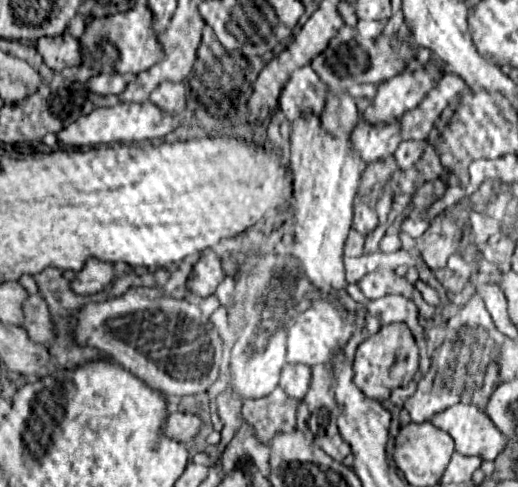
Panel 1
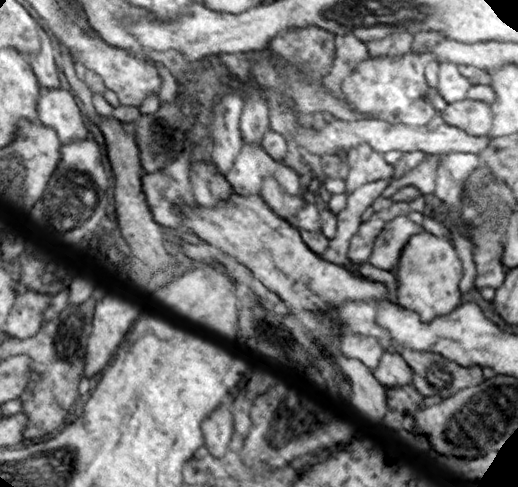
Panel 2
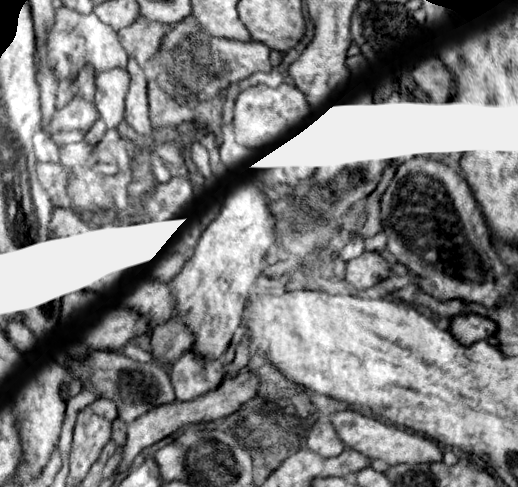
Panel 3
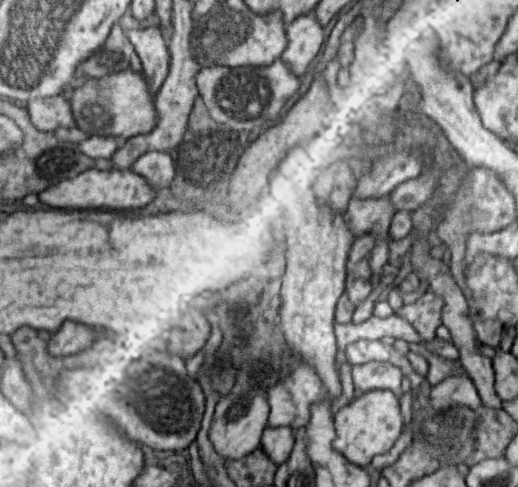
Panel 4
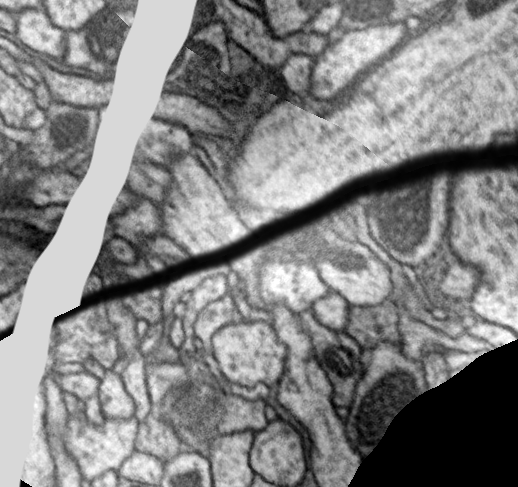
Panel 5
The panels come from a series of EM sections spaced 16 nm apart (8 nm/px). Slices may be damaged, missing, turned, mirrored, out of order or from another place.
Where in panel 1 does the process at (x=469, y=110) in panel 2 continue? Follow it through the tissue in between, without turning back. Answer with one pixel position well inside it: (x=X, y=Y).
(x=515, y=288)

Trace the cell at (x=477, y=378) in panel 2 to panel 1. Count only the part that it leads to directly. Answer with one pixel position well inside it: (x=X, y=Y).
(x=318, y=414)

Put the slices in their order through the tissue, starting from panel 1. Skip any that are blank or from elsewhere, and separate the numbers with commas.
1, 3, 5, 4, 2

